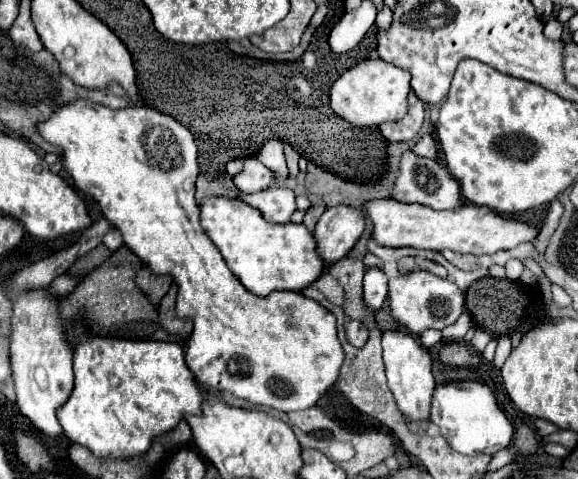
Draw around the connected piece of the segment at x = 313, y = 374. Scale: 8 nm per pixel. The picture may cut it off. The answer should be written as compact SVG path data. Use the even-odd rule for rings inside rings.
M78 99L66 107L58 107L56 115L40 125L40 133L52 145L64 149L62 165L74 179L74 185L98 201L104 217L124 235L126 247L130 247L154 273L170 273L178 283L176 313L182 319L194 321L186 345L186 365L200 385L220 393L232 393L254 405L290 413L316 405L316 401L338 381L346 355L336 335L336 317L302 293L274 291L268 297L252 295L228 269L218 247L210 243L210 237L200 225L198 203L194 199L194 183L200 167L194 137L186 127L150 107L138 105L110 111L88 99ZM284 385L290 385L290 395L284 395Z

